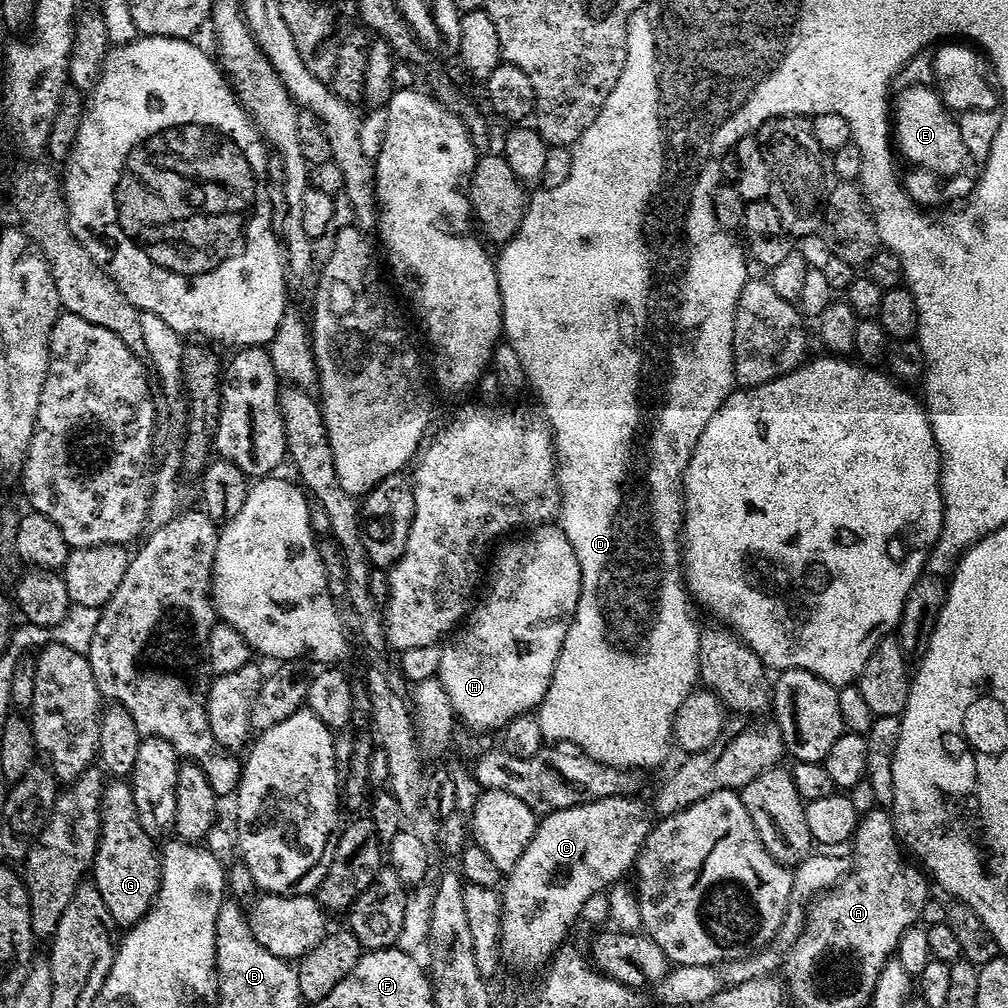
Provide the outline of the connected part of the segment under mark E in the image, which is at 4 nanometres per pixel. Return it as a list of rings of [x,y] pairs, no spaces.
[[[929,85],[910,86],[895,99],[892,129],[897,151],[910,162],[940,174],[942,178],[967,171],[970,157],[964,146],[957,121],[951,116],[940,95]]]

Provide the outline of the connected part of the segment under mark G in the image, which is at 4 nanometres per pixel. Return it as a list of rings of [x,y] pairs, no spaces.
[[[120,778],[105,783],[102,808],[100,846],[96,849],[90,876],[102,894],[114,924],[131,926],[139,923],[156,903],[156,896],[160,893],[162,852],[152,836],[142,830],[142,822],[138,822],[138,806],[134,802],[131,783]]]

